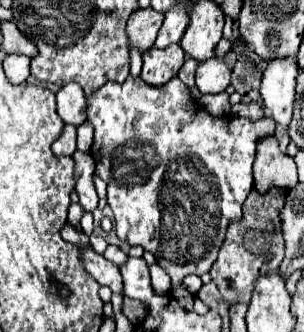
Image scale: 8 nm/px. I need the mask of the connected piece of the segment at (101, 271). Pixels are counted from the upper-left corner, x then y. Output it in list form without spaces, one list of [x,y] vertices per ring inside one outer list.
[[[91,247],[81,251],[81,259],[85,269],[101,283],[107,285],[113,293],[123,293],[123,279],[119,273],[119,267],[115,267],[115,263],[107,261],[103,255],[95,253]]]

